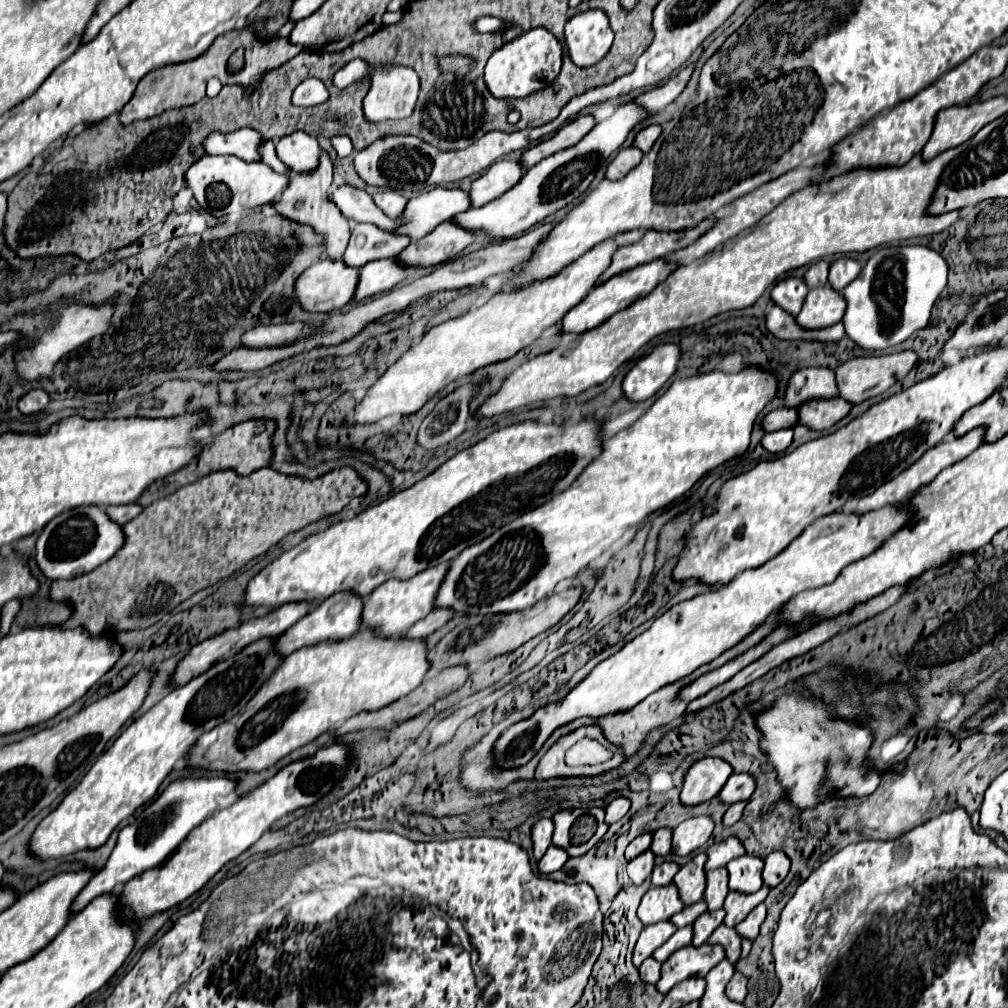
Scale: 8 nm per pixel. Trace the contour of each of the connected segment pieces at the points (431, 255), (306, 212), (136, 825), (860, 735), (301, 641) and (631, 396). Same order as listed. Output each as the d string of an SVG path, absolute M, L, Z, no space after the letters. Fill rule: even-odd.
M444 221L426 237L412 241L404 253L398 255L398 261L404 261L404 265L410 265L410 269L434 267L458 257L474 241L474 231L468 231L454 221Z
M322 153L320 157L320 165L314 173L296 173L290 177L290 183L286 187L286 191L282 193L280 199L276 199L272 205L274 209L288 217L288 219L294 219L294 221L302 221L302 223L308 223L310 227L314 227L316 233L324 235L326 239L326 251L332 259L340 259L346 245L348 245L348 237L350 237L350 231L348 231L348 221L346 217L340 213L340 209L332 203L332 163L330 163L330 157L328 153Z
M186 777L186 779L178 779L178 781L170 783L166 787L166 791L152 805L148 805L148 809L144 809L142 815L132 825L128 825L120 831L118 843L116 843L110 859L106 861L104 869L100 869L92 877L92 881L88 881L88 885L78 893L76 901L72 903L72 915L82 911L94 897L110 895L112 891L116 891L120 885L124 885L132 877L164 863L174 853L176 845L180 845L184 841L184 837L196 825L200 825L210 813L214 813L218 807L218 801L222 797L228 797L234 791L234 787L236 787L236 783L228 777L210 777L210 779Z
M792 693L782 697L774 709L758 713L758 729L764 735L760 747L766 749L770 763L776 767L778 783L786 791L786 797L800 809L814 807L832 795L870 795L880 783L880 775L868 773L864 765L870 747L868 731L846 725L846 721L840 719L830 719L828 711L834 709ZM864 741L868 743L864 745Z
M336 593L322 601L316 609L308 611L296 625L286 629L282 635L276 639L276 653L294 653L296 649L308 647L308 645L318 645L320 641L344 641L352 637L360 625L360 615L362 615L362 599L354 593Z
M674 343L656 347L650 355L642 357L624 377L622 393L628 401L640 403L658 393L658 389L672 377L680 359L680 351Z

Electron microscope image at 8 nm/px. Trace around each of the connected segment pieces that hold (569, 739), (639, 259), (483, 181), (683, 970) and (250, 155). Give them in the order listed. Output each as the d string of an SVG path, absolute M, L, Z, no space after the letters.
M596 725L580 727L574 733L562 737L558 744L553 746L536 767L536 781L548 781L554 777L594 777L606 771L588 771L586 767L568 767L564 763L564 753L580 739L580 735L596 735Z
M714 217L702 221L700 225L680 231L680 233L664 233L664 231L646 231L642 235L640 241L632 243L632 245L624 245L620 247L614 255L612 255L612 263L610 267L602 273L602 277L598 279L598 285L608 281L614 275L620 275L624 271L630 271L632 267L638 265L646 265L650 261L662 259L672 251L684 249L688 247L692 241L696 241L700 235L704 235L712 225L714 225Z
M510 159L496 161L482 177L478 177L470 185L472 207L482 207L492 199L504 195L508 189L512 189L512 185L520 181L520 177L524 177L524 173L526 169L524 165L520 165L520 161L510 161Z
M704 943L702 947L682 947L662 963L662 977L656 983L656 989L666 995L676 983L688 977L706 977L706 973L722 959L724 949L720 945Z
M238 129L234 133L212 133L208 135L204 149L212 155L234 155L242 161L260 161L260 141L266 141L254 129Z

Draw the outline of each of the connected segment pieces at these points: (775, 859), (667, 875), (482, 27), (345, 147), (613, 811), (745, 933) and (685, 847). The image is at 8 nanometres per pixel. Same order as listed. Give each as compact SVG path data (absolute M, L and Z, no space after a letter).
M782 851L770 853L764 859L764 863L766 863L766 867L764 867L762 879L764 879L764 885L768 885L768 887L776 887L790 871L790 859Z
M664 861L662 865L656 865L652 871L652 887L664 887L672 883L672 877L676 875L680 867L672 861Z
M480 17L474 25L480 33L502 33L506 31L510 25L498 17Z
M332 137L332 147L334 147L334 151L338 153L338 155L344 155L344 157L348 157L354 149L352 149L352 143L350 143L350 139L348 137Z
M624 797L614 799L614 801L606 807L606 823L612 825L612 823L620 821L620 819L628 813L628 809L630 809L630 801L628 801L628 799L624 799Z
M762 903L762 905L758 905L756 909L752 909L742 923L736 925L738 935L740 935L740 937L746 937L746 939L750 939L750 941L754 941L754 939L758 937L758 931L760 931L760 925L762 925L764 917L766 917L766 905Z
M700 815L700 817L692 817L688 821L682 821L674 829L672 853L680 855L680 857L690 855L694 849L702 847L710 839L712 831L714 831L714 821L708 815Z

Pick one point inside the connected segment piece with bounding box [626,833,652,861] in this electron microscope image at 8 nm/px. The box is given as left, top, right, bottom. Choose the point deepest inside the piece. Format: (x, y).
(640, 844)

